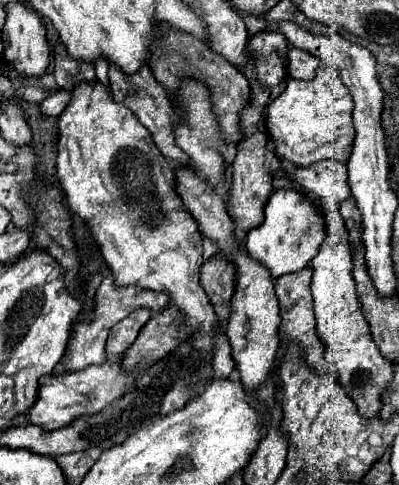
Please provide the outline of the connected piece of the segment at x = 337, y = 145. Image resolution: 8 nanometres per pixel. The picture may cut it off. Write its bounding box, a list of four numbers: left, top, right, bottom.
[268,48,354,166]

